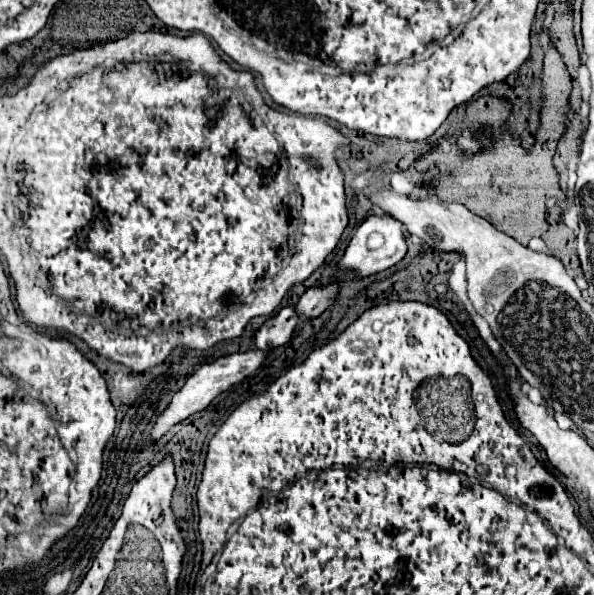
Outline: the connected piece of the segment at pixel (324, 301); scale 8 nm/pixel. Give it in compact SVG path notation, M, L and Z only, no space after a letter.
M330 282L322 288L308 288L304 296L300 296L300 300L296 302L298 316L302 320L318 318L334 302L336 292L338 292L338 284L330 284Z

